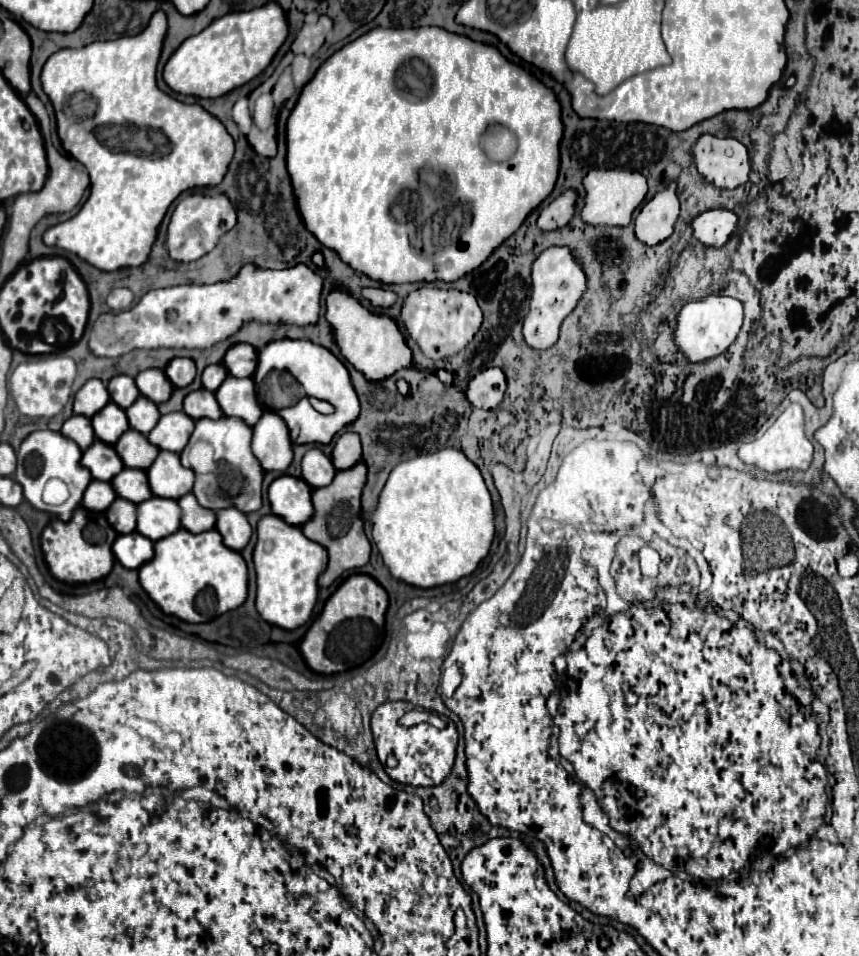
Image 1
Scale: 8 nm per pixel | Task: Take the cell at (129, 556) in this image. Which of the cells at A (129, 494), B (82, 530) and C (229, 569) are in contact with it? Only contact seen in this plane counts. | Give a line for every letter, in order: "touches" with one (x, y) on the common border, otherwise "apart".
A: apart
B: touches (112, 550)
C: touches (149, 559)

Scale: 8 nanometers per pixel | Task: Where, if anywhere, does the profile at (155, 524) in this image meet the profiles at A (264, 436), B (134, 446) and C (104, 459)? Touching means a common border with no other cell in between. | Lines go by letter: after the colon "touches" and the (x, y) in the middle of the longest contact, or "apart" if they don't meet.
A: apart
B: apart
C: apart

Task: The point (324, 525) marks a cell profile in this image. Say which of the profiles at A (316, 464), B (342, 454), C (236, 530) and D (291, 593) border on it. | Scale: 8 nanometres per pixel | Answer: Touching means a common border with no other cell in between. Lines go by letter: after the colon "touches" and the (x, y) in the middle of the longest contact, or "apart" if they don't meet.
A: touches (328, 484)
B: touches (350, 468)
C: apart
D: touches (322, 547)

